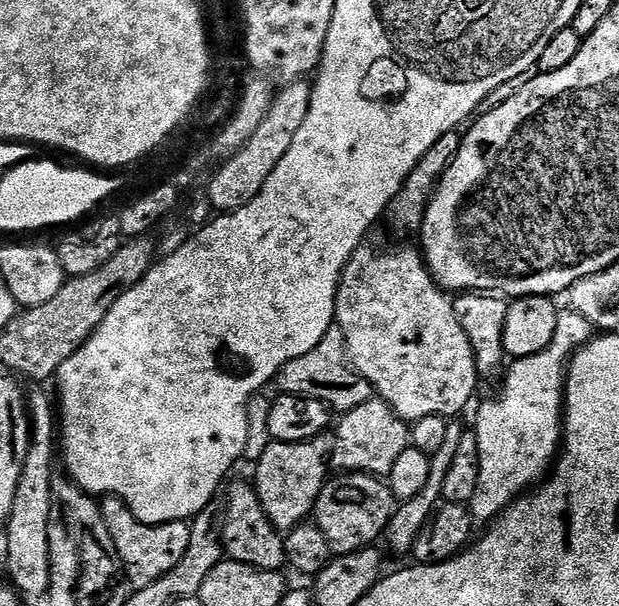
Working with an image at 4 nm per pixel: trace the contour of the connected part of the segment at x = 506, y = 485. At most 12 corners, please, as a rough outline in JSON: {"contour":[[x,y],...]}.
{"contour":[[569,308],[472,423],[489,524],[553,467],[566,367],[592,337]]}

